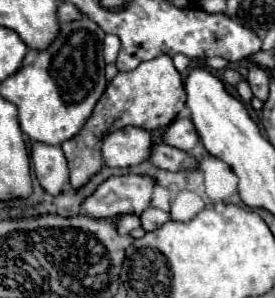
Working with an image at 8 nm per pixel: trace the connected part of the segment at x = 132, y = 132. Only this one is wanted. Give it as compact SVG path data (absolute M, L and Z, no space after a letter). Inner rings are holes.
M125 127L107 133L101 143L101 157L107 167L133 167L149 157L151 133Z

